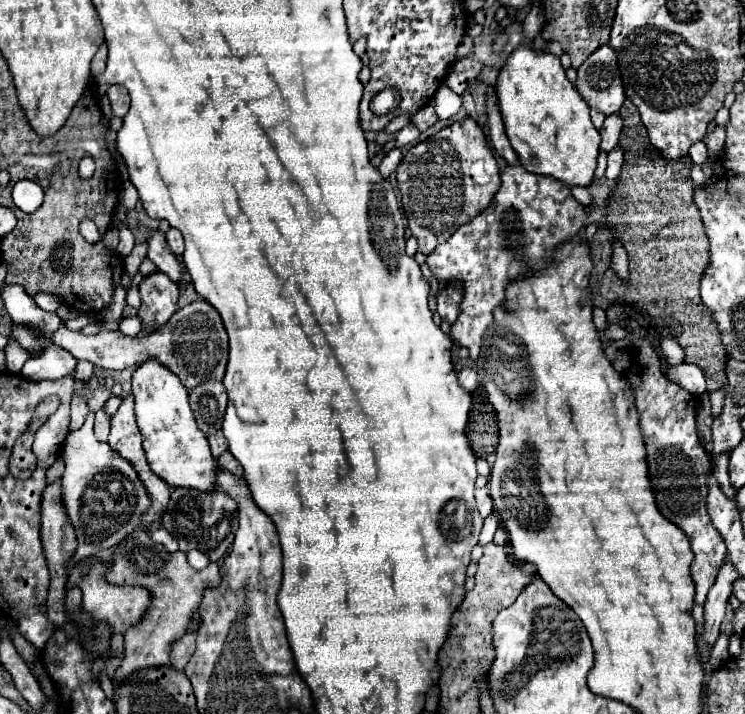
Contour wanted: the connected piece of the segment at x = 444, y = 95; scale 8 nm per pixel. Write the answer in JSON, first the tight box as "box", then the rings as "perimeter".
{"box":[434,85,462,119],"perimeter":[[[446,85],[438,89],[438,93],[434,97],[434,103],[436,103],[436,113],[438,113],[440,119],[454,117],[460,111],[460,107],[462,107],[460,95],[456,95],[454,91],[450,91]]]}

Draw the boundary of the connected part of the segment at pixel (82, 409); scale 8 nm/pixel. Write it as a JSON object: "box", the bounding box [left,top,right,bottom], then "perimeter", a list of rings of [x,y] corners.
{"box":[70,397,88,431],"perimeter":[[[74,397],[72,399],[72,419],[70,419],[70,431],[76,431],[82,427],[84,419],[88,415],[88,405],[84,399],[80,397]]]}

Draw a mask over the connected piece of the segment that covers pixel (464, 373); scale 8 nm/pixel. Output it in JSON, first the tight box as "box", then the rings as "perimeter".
{"box":[458,367,478,391],"perimeter":[[[464,367],[464,369],[458,373],[458,381],[460,381],[460,385],[462,385],[464,389],[468,389],[468,391],[474,391],[474,389],[478,387],[478,375],[476,375],[476,371],[470,369],[470,367]]]}

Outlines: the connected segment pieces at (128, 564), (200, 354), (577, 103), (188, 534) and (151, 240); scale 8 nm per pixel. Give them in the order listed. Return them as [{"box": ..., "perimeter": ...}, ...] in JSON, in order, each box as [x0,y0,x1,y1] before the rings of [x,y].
[{"box":[106,529,220,685],"perimeter":[[[136,529],[116,545],[116,553],[110,561],[106,577],[110,583],[144,587],[152,595],[152,603],[148,605],[140,623],[132,625],[124,635],[126,657],[114,677],[114,685],[120,685],[126,675],[138,669],[170,665],[170,645],[186,633],[192,613],[200,607],[204,589],[220,585],[220,567],[210,563],[206,569],[196,571],[188,565],[184,553],[168,553],[164,545],[150,539],[150,533]]]},{"box":[52,301,228,389],"perimeter":[[[196,301],[176,311],[166,325],[146,337],[126,337],[118,331],[102,329],[96,335],[84,335],[82,331],[70,331],[64,325],[52,335],[52,343],[70,351],[76,359],[86,359],[102,369],[126,369],[142,365],[146,359],[156,359],[180,377],[186,389],[192,389],[208,379],[222,379],[228,361],[228,335],[222,325],[220,313],[208,301]]]},{"box":[496,45,600,187],"perimeter":[[[520,45],[500,71],[496,95],[506,135],[526,171],[554,177],[568,187],[588,187],[594,181],[600,133],[590,121],[588,103],[566,79],[558,57]]]},{"box":[162,489,238,561],"perimeter":[[[174,489],[168,509],[164,513],[162,527],[178,541],[180,551],[188,553],[198,549],[208,555],[210,561],[220,561],[232,547],[238,529],[238,503],[224,491],[200,493],[188,489]]]},{"box":[148,231,182,283],"perimeter":[[[154,231],[154,233],[148,237],[148,259],[156,265],[158,271],[166,273],[174,283],[180,283],[180,281],[182,281],[180,261],[178,261],[178,257],[170,251],[164,233]]]}]

